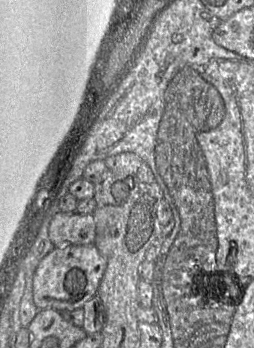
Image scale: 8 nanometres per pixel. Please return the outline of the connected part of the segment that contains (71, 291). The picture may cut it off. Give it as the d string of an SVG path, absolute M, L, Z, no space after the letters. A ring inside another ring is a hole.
M95 244L55 247L39 263L33 277L33 299L38 311L72 311L97 296L106 259Z

